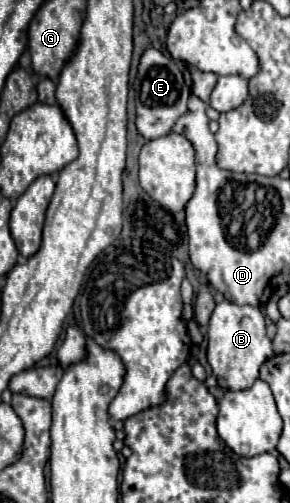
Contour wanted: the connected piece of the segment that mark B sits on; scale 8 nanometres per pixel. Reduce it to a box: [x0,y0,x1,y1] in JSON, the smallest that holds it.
[206,300,274,390]

